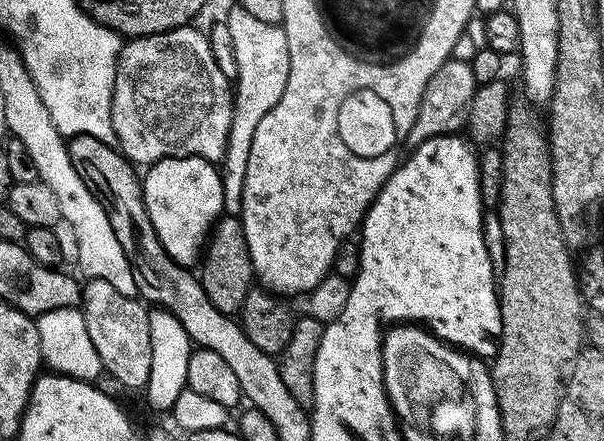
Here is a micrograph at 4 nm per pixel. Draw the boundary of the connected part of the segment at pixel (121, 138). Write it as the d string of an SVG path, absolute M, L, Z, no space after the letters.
M196 25L129 38L120 48L114 77L112 124L116 143L124 158L136 165L151 165L170 157L198 157L219 164L228 144L233 98L230 80L218 69L205 32Z

